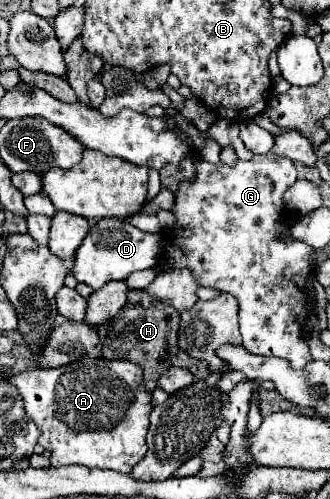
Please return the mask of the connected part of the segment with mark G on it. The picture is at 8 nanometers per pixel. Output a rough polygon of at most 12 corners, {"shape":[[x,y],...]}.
{"shape":[[272,152],[196,164],[156,270],[236,296],[252,354],[312,362],[306,278]]}

